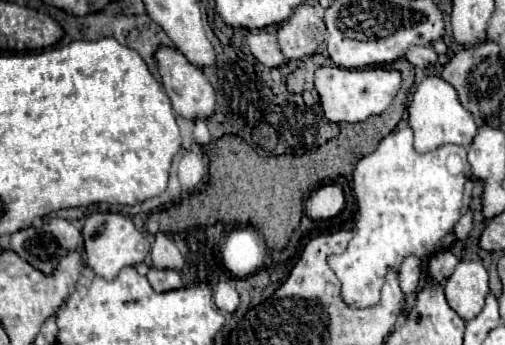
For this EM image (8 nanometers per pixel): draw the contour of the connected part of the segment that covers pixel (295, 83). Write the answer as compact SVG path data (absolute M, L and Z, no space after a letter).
M312 60L302 62L288 78L286 78L286 88L288 92L304 92L304 90L312 90L312 76L314 76L316 64Z

